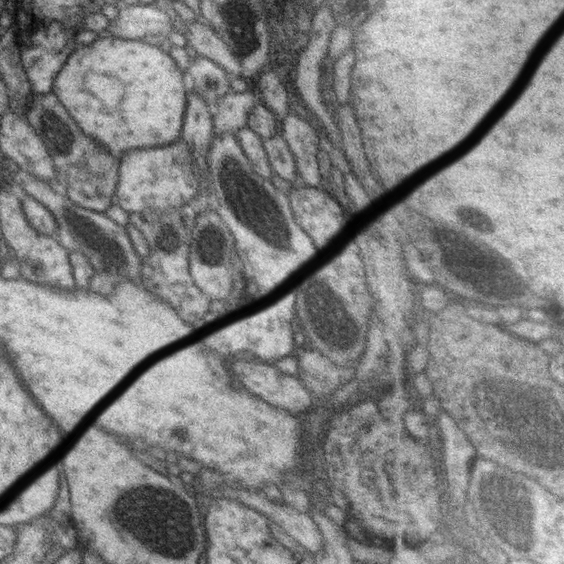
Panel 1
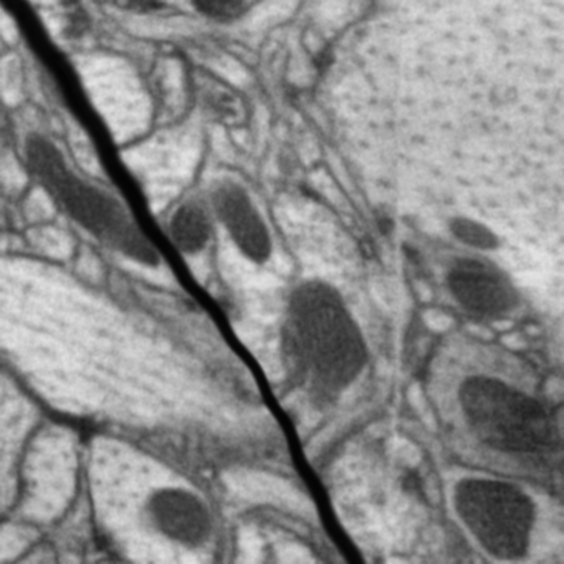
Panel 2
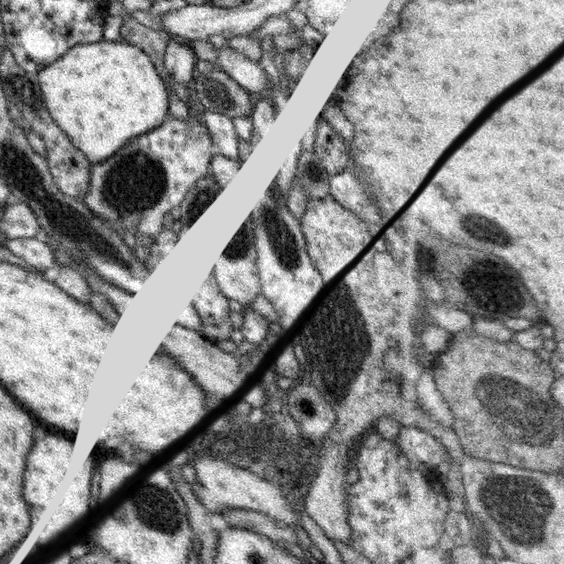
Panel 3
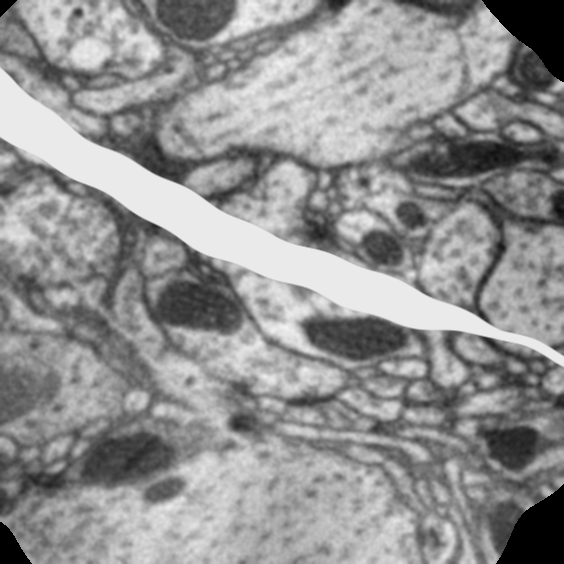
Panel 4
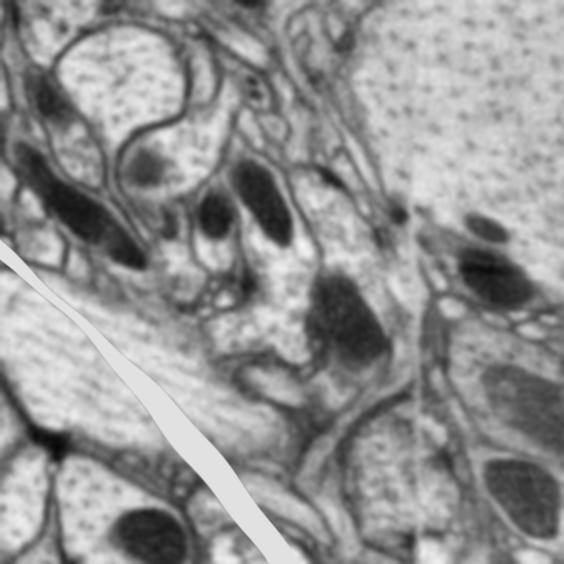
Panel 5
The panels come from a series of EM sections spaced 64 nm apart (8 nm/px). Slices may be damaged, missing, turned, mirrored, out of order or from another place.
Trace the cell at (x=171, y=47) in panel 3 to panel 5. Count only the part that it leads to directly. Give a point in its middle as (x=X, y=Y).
(x=204, y=78)

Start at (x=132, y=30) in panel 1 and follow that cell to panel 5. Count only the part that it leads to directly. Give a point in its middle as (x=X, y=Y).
(x=177, y=6)

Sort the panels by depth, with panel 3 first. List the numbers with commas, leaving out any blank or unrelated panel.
3, 2, 5, 4, 1

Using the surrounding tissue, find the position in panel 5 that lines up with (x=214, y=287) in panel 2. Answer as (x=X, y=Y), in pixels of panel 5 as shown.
(x=240, y=270)

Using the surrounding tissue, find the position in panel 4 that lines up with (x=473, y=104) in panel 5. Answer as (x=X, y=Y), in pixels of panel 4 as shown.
(x=268, y=550)

